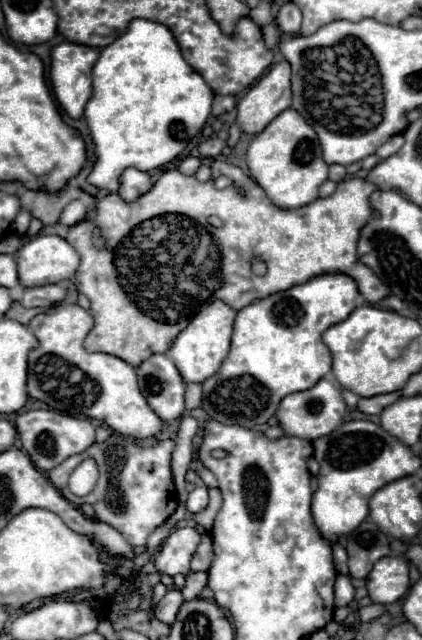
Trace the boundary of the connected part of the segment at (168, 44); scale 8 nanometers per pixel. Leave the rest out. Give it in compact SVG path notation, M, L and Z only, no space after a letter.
M148 20L132 22L126 34L100 52L100 58L92 68L92 88L94 92L86 104L84 118L96 144L96 164L88 180L108 192L118 192L118 178L126 168L134 166L138 170L154 170L180 156L188 142L204 128L214 98L204 78L184 62L172 32L164 24Z

